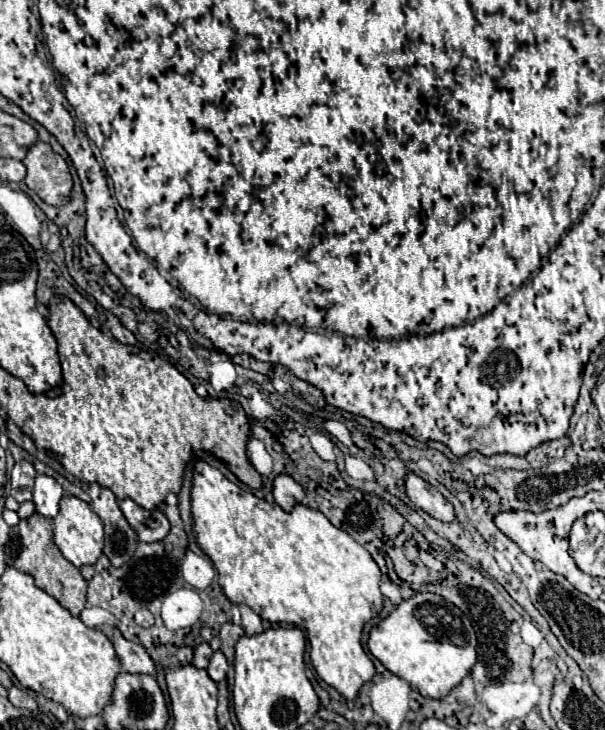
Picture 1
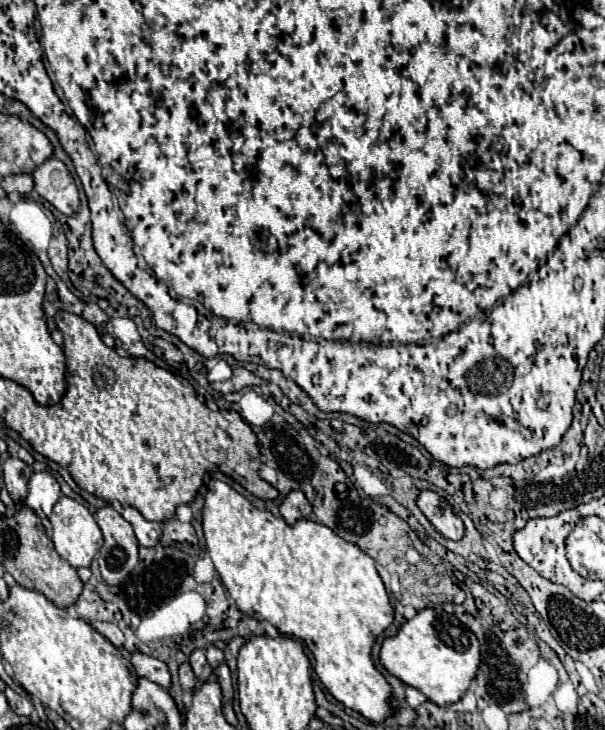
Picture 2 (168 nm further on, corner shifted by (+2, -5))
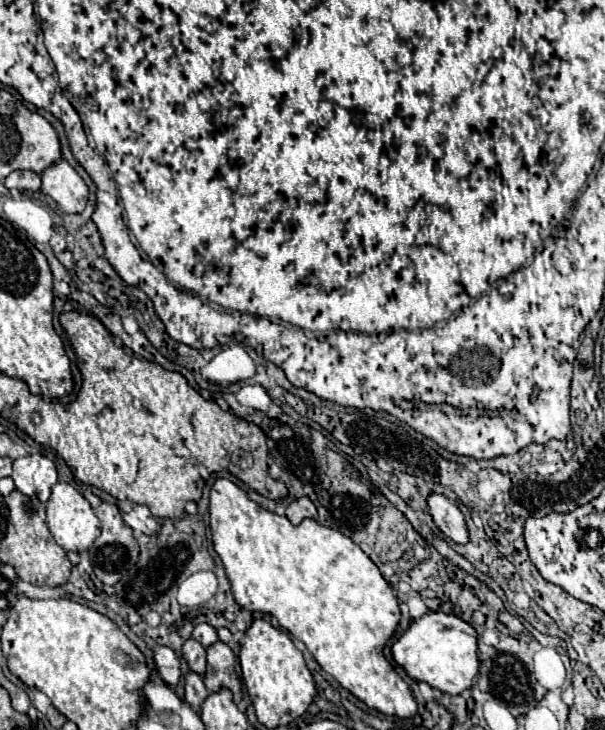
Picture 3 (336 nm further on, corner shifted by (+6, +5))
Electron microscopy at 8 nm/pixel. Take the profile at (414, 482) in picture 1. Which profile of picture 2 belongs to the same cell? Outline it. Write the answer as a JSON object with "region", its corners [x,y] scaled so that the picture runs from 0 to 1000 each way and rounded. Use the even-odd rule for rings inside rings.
{"region":[[[698,673],[691,678],[691,695],[707,708],[707,714],[721,722],[724,730],[731,730],[737,738],[757,741],[767,736],[767,716],[764,711],[747,700],[737,684],[731,684],[717,673]]]}

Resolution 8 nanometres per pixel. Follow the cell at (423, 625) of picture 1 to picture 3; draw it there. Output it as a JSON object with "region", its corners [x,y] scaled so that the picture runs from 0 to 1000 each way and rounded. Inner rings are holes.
{"region":[[[707,837],[694,848],[684,848],[668,870],[648,884],[651,905],[688,933],[707,936],[714,944],[731,949],[760,952],[767,944],[777,944],[790,922],[790,897],[787,897],[787,864],[770,851],[754,842],[731,837]]]}

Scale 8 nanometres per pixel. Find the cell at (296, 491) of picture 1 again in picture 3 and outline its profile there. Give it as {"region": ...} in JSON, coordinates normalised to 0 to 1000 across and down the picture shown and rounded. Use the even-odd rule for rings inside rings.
{"region":[[[493,681],[493,684],[486,684],[476,695],[473,695],[473,708],[486,716],[486,719],[493,719],[499,711],[506,711],[506,708],[522,708],[522,695],[519,695],[519,689],[509,684],[509,681]]]}

